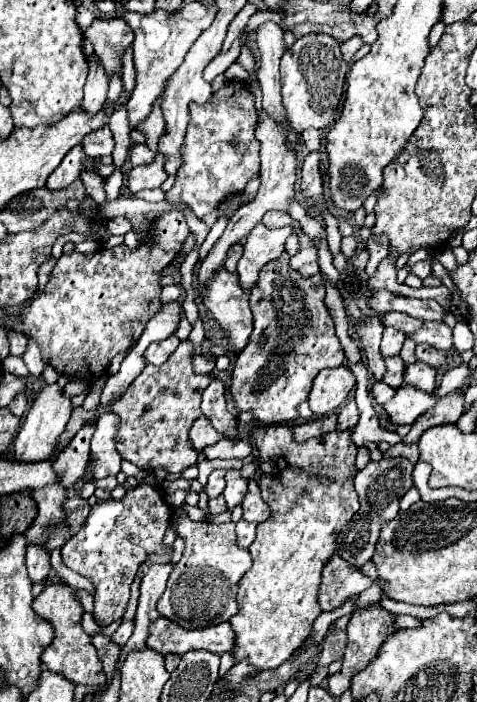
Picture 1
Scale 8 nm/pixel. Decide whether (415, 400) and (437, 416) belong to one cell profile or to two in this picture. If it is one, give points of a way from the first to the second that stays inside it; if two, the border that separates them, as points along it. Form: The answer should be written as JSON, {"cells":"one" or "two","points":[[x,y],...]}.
{"cells":"two","points":[[410,426],[419,418],[419,415],[422,415],[423,413],[426,413],[429,409],[434,408],[434,406],[438,404],[439,398]]}

